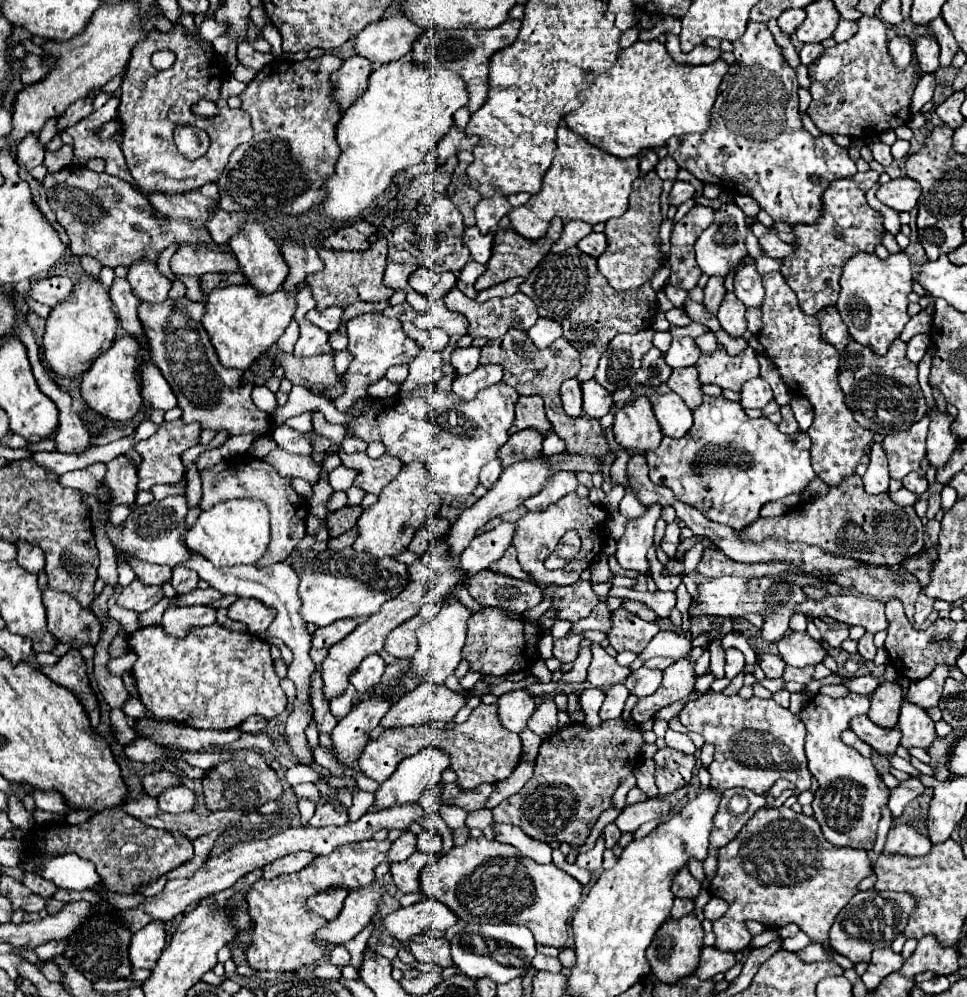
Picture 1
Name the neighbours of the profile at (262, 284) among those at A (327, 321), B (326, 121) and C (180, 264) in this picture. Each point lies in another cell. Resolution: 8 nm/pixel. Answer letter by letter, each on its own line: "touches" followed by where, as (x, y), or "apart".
A: apart
B: touches (255, 221)
C: touches (235, 257)

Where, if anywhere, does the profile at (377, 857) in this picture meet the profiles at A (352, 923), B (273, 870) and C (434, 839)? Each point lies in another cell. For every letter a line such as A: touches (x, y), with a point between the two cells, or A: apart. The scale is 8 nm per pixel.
A: touches (318, 941)
B: touches (289, 873)
C: apart

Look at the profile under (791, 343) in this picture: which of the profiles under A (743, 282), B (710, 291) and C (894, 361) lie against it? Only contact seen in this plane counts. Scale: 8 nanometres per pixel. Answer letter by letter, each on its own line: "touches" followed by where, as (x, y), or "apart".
A: touches (764, 290)
B: apart
C: touches (844, 399)

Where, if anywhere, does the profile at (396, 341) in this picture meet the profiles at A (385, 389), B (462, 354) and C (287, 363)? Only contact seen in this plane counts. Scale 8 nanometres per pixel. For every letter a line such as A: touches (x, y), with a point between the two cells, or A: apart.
A: touches (373, 384)
B: apart
C: touches (343, 390)

